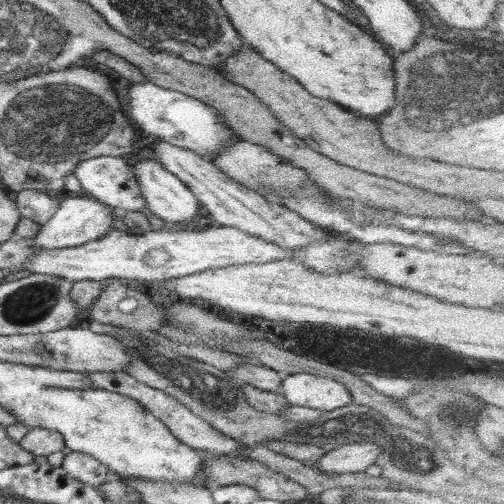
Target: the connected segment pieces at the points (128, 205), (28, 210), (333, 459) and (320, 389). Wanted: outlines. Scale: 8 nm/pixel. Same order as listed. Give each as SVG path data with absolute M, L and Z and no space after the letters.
M99 156L80 161L76 165L73 175L80 181L82 188L90 192L93 198L100 200L104 205L112 206L117 211L142 211L146 207L142 192L138 190L134 168L122 157Z
M32 188L18 191L15 201L21 216L36 221L40 226L48 222L59 207L58 200Z
M374 442L343 444L336 449L326 451L316 459L312 467L321 473L334 472L336 475L365 472L368 466L375 464L378 453L380 453L380 446L376 446Z
M309 373L285 374L280 384L284 399L296 407L328 413L353 404L344 384Z

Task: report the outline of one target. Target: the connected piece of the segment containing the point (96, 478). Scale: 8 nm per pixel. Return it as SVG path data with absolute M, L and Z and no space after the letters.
M70 452L64 457L62 467L82 483L98 488L108 480L110 471L97 458L80 452Z

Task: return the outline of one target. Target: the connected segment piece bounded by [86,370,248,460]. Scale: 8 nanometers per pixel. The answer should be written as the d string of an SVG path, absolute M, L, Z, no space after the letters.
M123 370L116 372L108 371L107 373L88 372L86 375L88 375L88 379L96 385L96 388L124 394L124 396L140 403L154 418L162 421L178 440L186 443L190 448L210 452L210 454L214 454L214 456L234 456L248 460L246 455L242 453L242 443L239 440L230 438L228 435L216 430L216 428L212 427L208 422L196 416L196 414L193 414L186 406L183 406L174 396L170 396L162 392L162 390L156 390L156 388L146 386L146 384L142 384L138 382L138 380L134 380L130 374L126 374Z

